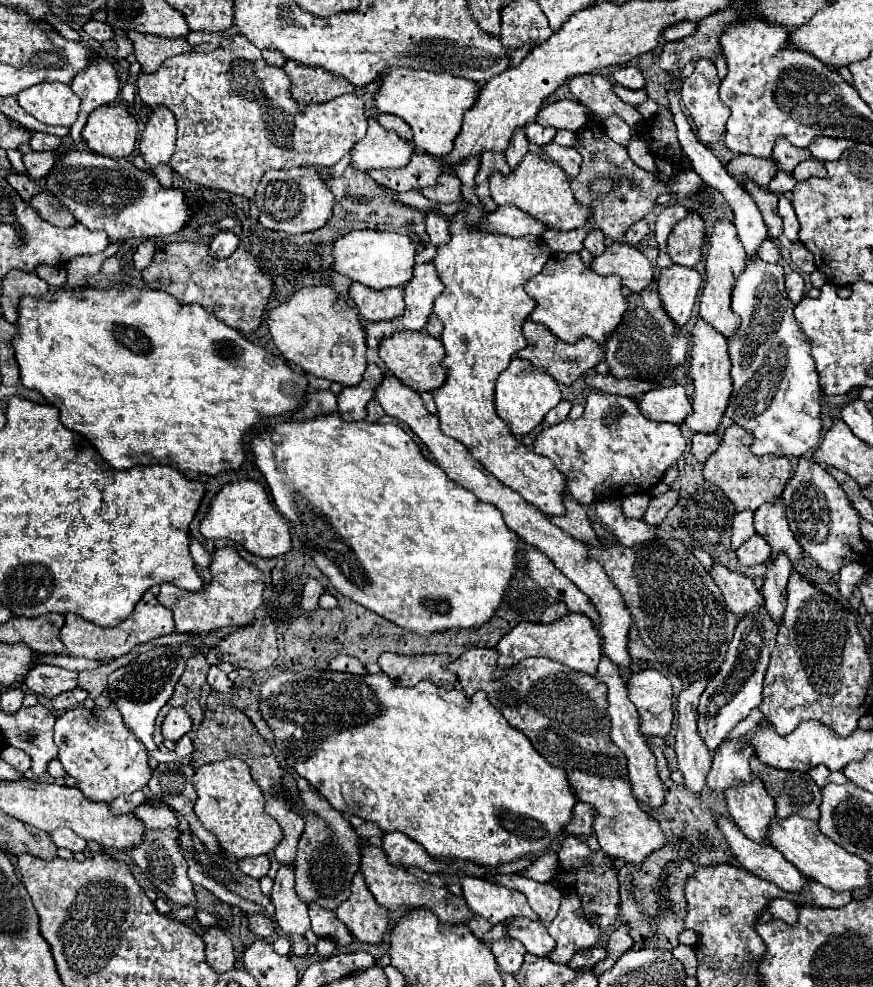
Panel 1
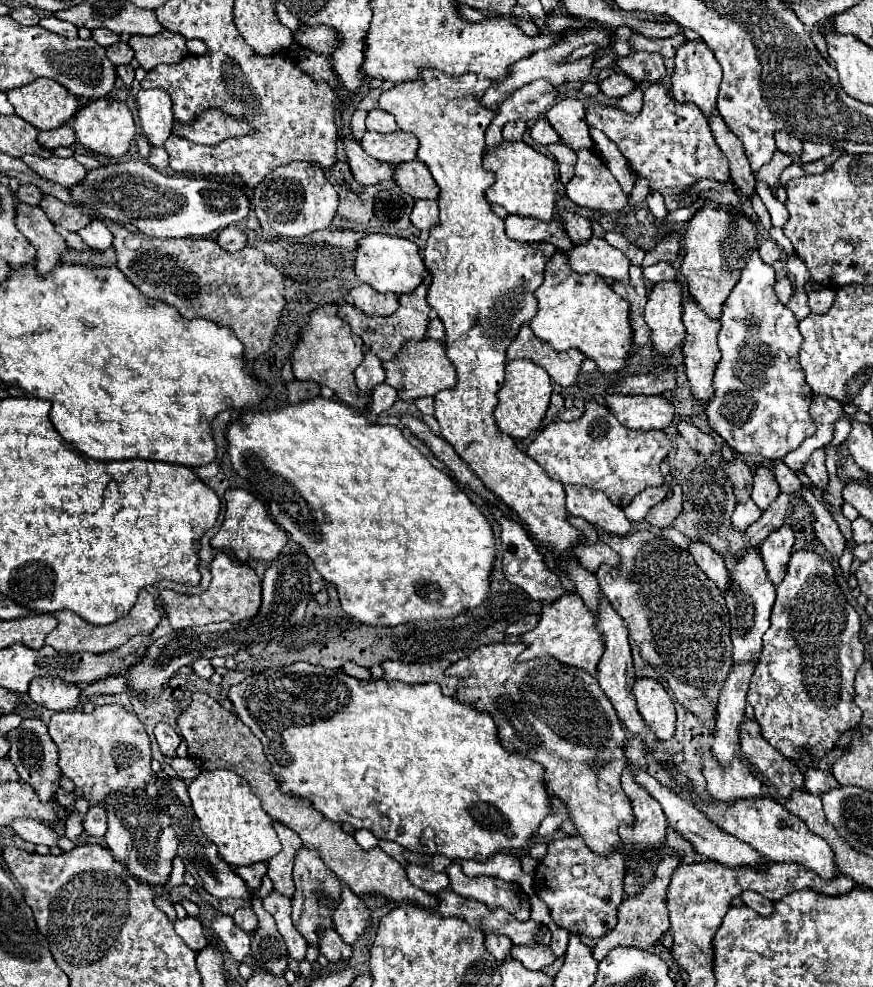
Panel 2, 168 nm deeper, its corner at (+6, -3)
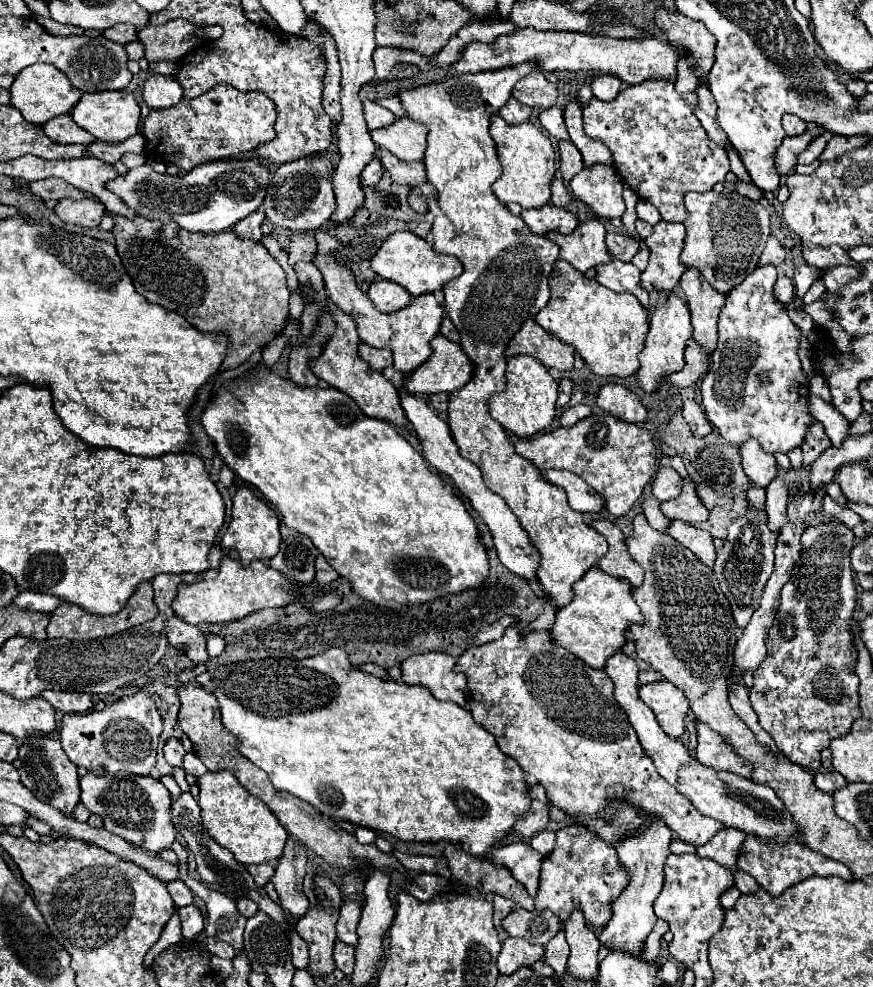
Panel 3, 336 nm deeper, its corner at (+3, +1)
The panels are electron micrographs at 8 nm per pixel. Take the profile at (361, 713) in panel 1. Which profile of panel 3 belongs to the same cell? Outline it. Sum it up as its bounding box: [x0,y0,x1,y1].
[213,648,531,856]

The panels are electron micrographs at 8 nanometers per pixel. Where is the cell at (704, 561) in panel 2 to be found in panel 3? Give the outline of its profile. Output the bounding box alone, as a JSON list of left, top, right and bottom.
[667,522,717,568]

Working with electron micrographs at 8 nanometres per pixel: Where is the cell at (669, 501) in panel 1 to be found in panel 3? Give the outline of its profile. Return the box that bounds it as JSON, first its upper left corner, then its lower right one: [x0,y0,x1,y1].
[661,478,709,524]

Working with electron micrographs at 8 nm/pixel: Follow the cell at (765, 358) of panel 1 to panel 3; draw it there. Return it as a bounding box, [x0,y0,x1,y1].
[701,266,817,454]

